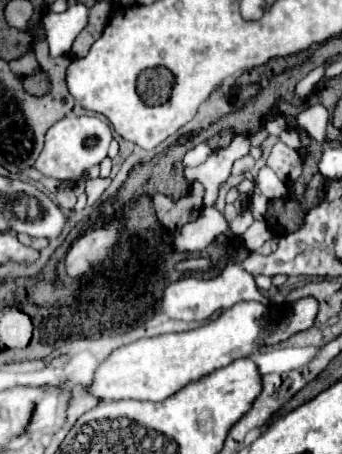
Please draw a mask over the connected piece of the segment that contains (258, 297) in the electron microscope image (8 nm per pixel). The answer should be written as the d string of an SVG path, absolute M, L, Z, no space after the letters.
M228 263L224 267L224 271L220 273L220 277L216 279L198 279L198 277L184 277L172 285L166 287L164 297L160 301L160 309L170 315L172 319L182 319L182 321L206 321L208 317L212 317L218 311L226 311L236 303L242 301L258 301L262 305L270 305L270 299L264 297L260 293L260 289L256 287L254 279L246 275L246 271L236 265L236 263Z

